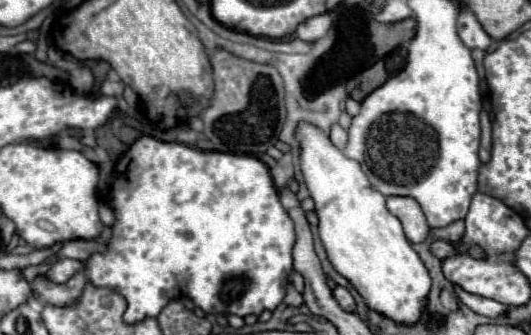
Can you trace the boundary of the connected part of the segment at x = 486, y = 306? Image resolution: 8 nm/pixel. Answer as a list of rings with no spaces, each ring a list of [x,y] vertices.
[[[454,286],[454,292],[456,292],[456,296],[458,296],[468,308],[472,308],[474,312],[478,312],[478,314],[482,314],[482,316],[496,318],[496,316],[502,316],[502,314],[508,310],[508,306],[504,306],[504,304],[500,304],[500,302],[496,302],[496,300],[490,300],[490,298],[482,298],[482,296],[470,294],[470,292],[466,292],[462,286]]]

